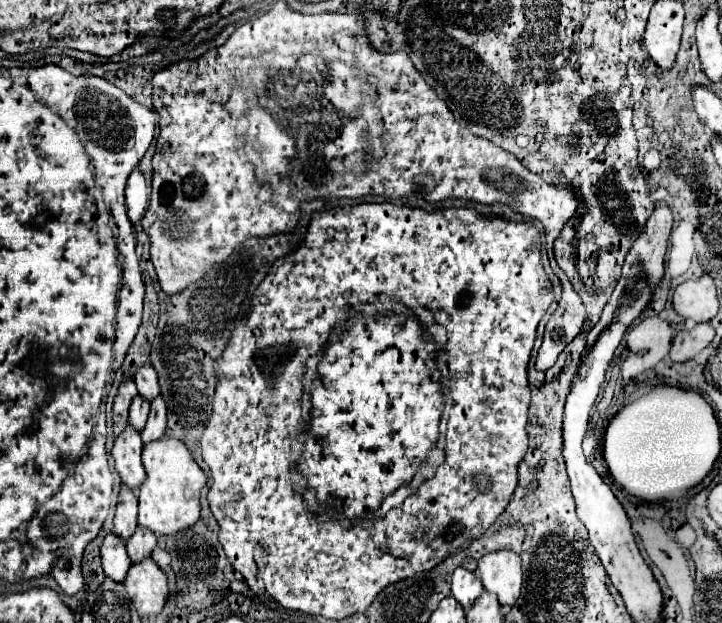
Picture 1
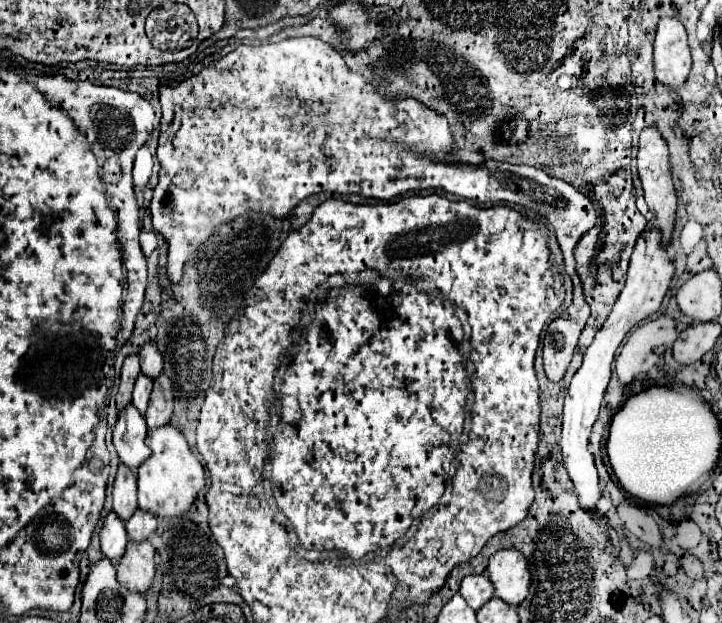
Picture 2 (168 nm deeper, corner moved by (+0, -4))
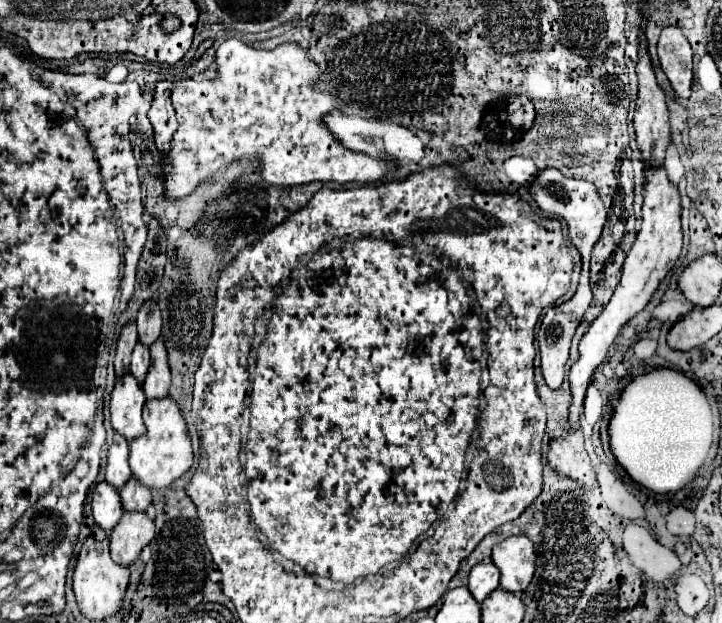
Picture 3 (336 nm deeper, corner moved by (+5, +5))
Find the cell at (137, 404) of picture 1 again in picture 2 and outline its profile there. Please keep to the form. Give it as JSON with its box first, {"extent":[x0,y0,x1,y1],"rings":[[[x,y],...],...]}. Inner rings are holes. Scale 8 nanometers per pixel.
{"extent":[133,373,153,413],"rings":[[[141,373],[141,375],[137,377],[135,389],[133,389],[133,405],[135,405],[135,409],[139,409],[139,413],[145,413],[145,411],[147,411],[151,387],[153,387],[153,381]]]}

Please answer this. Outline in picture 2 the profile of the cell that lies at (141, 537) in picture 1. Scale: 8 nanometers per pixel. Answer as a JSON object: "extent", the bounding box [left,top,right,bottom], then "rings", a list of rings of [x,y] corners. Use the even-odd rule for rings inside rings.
{"extent":[125,509,157,541],"rings":[[[137,509],[135,515],[125,523],[125,527],[131,541],[145,541],[157,529],[157,519],[151,513],[143,513],[141,509]]]}

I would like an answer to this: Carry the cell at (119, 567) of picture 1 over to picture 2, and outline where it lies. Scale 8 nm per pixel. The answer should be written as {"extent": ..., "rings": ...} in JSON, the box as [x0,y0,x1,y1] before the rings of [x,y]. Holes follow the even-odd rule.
{"extent":[99,513,127,563],"rings":[[[109,513],[105,517],[99,537],[101,537],[103,555],[113,563],[117,563],[119,557],[123,557],[123,549],[127,549],[127,533],[123,521],[115,513]]]}

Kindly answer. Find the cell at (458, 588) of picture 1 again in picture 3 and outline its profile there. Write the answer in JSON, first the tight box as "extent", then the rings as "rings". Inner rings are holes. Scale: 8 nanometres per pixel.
{"extent":[468,562,500,602],"rings":[[[492,562],[490,564],[476,564],[472,568],[468,590],[474,594],[474,598],[478,602],[486,600],[498,586],[500,586],[500,572]]]}

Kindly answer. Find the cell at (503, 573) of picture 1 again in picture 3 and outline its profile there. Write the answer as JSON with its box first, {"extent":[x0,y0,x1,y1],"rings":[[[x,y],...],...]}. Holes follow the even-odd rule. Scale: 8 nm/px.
{"extent":[492,536,536,592],"rings":[[[510,536],[502,540],[494,546],[492,560],[502,574],[500,588],[508,592],[522,592],[532,582],[536,572],[536,552],[530,538]]]}

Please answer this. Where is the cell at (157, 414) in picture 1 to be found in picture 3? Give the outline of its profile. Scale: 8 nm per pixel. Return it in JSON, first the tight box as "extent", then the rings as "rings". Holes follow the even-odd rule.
{"extent":[142,338,170,398],"rings":[[[158,338],[150,346],[150,356],[152,362],[142,386],[146,398],[164,398],[170,390],[170,370],[168,370],[168,354],[166,354],[166,346],[162,344],[162,338]]]}

